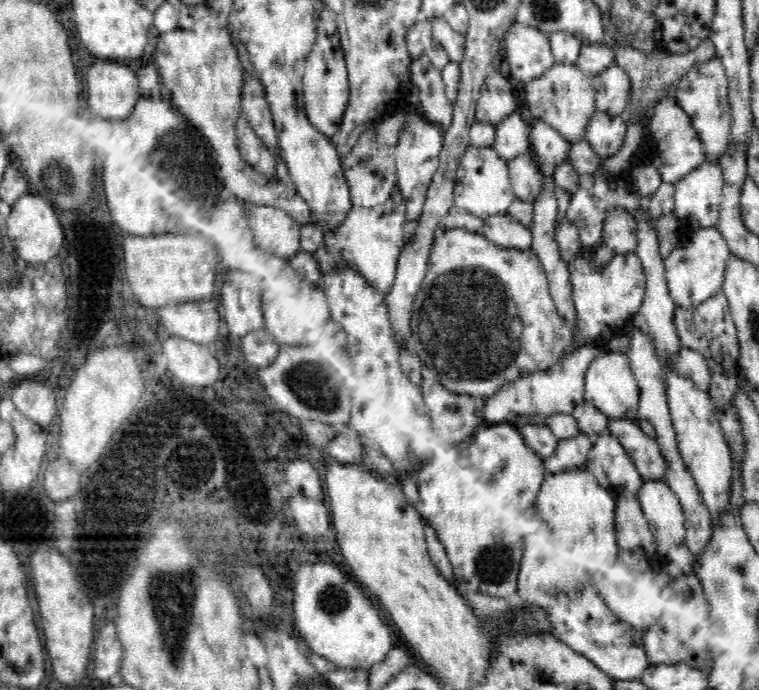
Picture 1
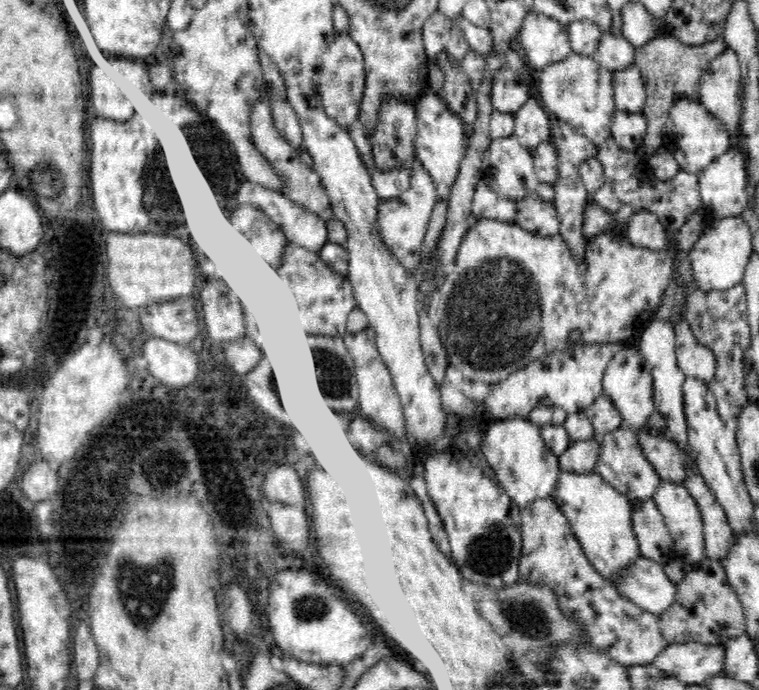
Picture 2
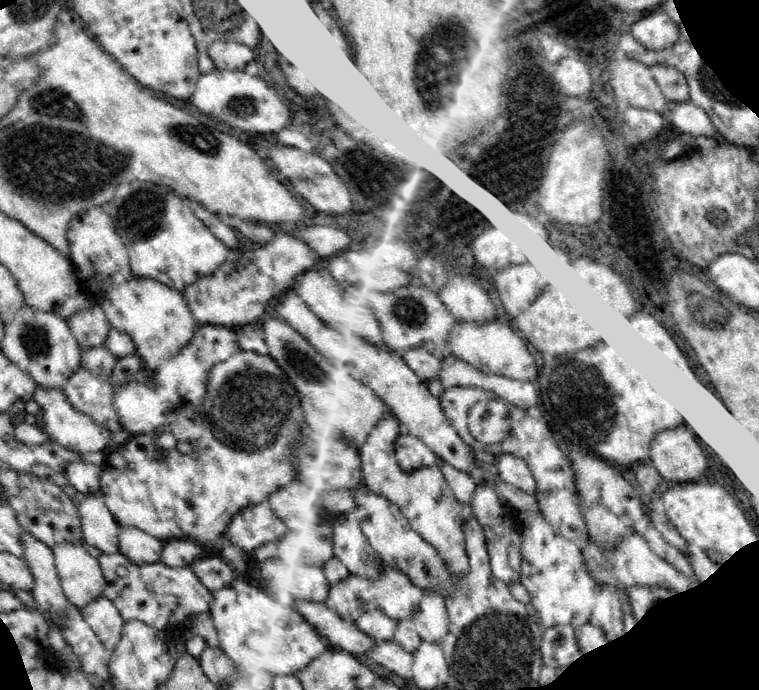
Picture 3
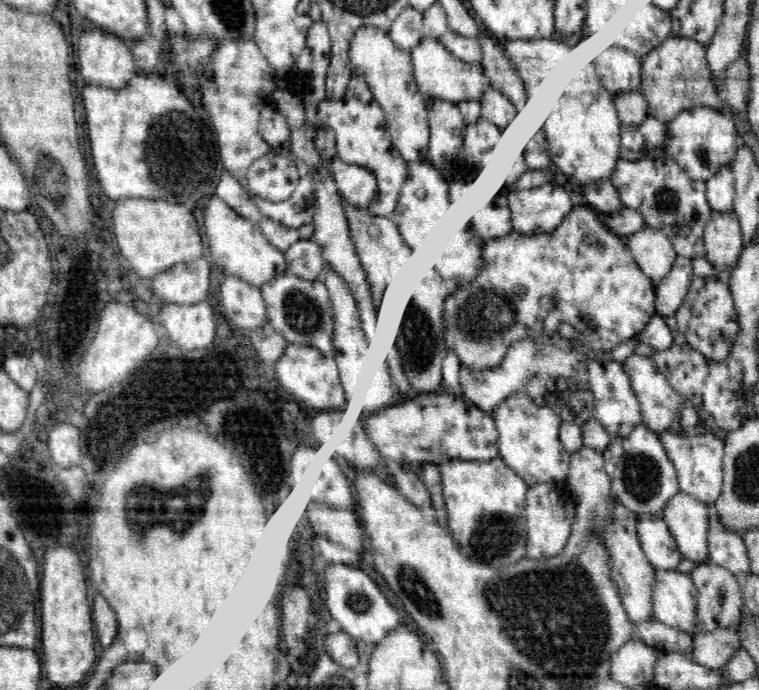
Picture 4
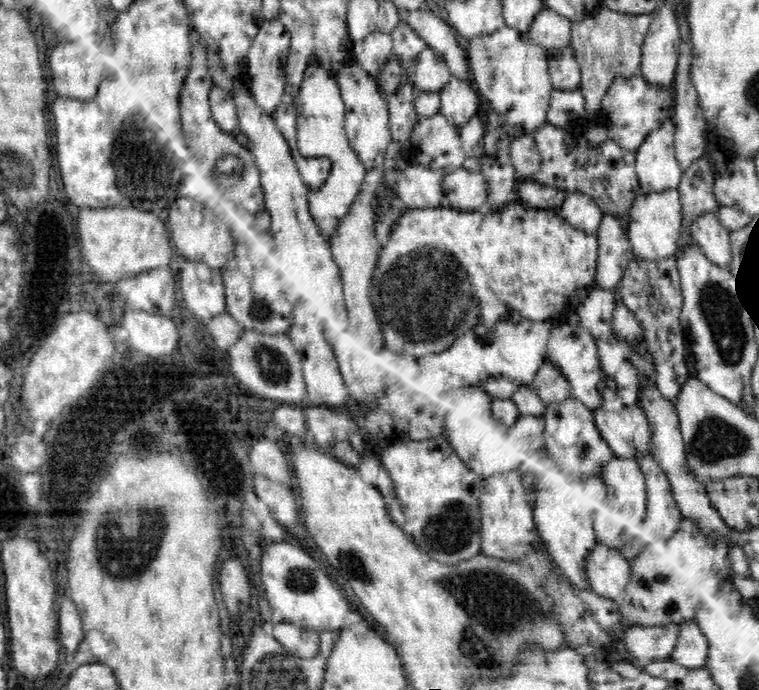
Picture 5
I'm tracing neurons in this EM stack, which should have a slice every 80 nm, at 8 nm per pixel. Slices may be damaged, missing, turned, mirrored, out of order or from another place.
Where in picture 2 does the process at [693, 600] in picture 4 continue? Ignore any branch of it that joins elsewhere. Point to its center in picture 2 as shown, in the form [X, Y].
[644, 584]

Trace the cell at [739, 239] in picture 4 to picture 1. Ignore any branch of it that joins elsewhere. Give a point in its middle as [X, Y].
[695, 271]

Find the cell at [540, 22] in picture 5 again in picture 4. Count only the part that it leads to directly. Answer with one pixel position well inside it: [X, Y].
[619, 72]

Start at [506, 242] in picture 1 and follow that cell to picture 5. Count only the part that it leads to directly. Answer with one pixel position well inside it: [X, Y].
[464, 191]

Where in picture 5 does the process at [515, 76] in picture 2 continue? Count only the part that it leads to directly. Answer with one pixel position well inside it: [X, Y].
[430, 74]

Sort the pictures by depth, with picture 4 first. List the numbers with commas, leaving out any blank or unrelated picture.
4, 3, 5, 2, 1

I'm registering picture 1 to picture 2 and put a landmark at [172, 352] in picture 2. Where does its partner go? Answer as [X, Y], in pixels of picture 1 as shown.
[195, 346]

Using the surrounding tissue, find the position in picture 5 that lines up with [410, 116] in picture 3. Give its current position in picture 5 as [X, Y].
[191, 489]

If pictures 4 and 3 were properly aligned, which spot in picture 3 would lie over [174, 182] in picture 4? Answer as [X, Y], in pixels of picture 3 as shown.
[573, 379]

